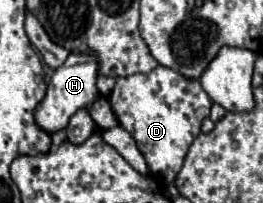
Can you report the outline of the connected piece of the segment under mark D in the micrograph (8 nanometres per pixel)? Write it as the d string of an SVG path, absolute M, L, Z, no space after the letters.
M157 66L149 74L117 78L109 102L119 126L125 128L137 142L137 148L147 160L151 174L165 184L171 184L177 178L187 150L201 134L201 124L213 106L211 98L199 82L187 80L165 66Z

